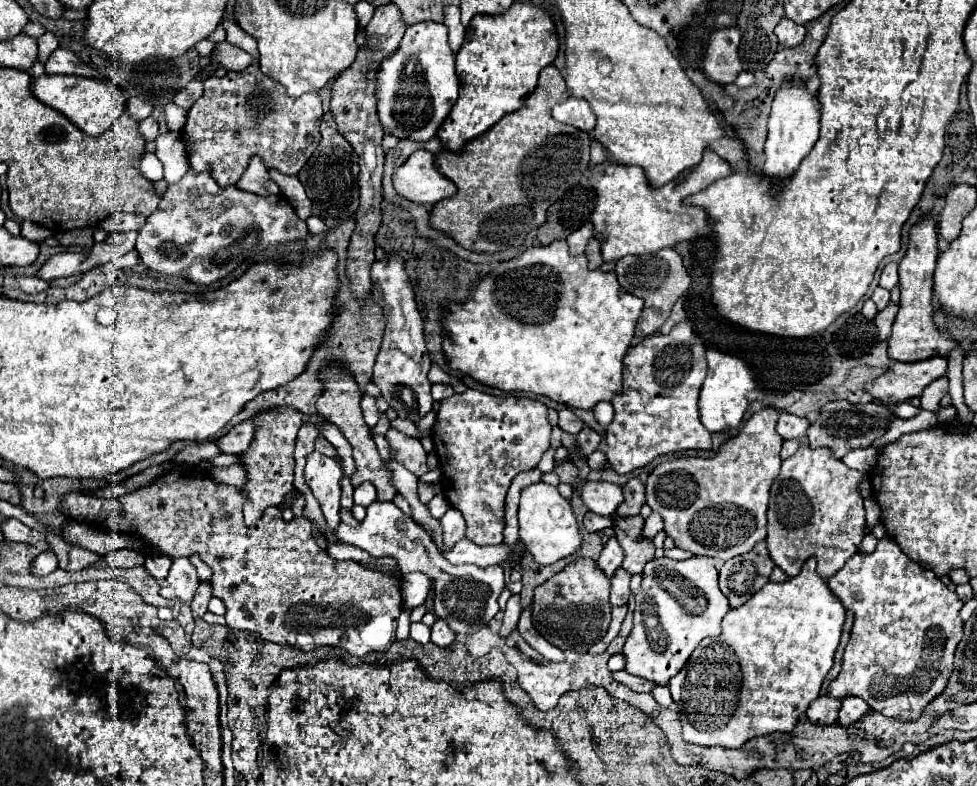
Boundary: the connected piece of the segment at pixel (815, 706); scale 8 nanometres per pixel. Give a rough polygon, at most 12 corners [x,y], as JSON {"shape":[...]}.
{"shape":[[819,696],[806,715],[814,725],[836,725],[841,700]]}

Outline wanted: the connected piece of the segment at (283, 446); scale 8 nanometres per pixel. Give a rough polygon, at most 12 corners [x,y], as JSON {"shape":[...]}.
{"shape":[[260,411],[240,455],[244,523],[284,503],[304,415]]}

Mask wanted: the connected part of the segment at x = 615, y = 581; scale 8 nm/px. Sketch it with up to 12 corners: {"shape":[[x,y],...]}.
{"shape":[[618,569],[612,577],[610,603],[626,605],[630,597],[630,573]]}

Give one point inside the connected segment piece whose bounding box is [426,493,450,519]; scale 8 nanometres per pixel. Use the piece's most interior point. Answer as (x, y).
(438, 505)

